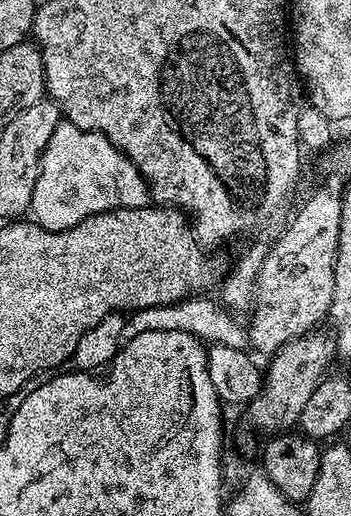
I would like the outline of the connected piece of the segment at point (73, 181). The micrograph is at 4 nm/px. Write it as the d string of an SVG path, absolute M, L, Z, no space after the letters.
M67 122L60 123L54 134L50 134L50 142L46 142L44 151L40 154L40 169L34 182L30 216L35 223L41 224L51 232L65 232L68 228L78 226L78 222L100 212L112 212L116 208L146 208L149 204L147 180L129 162L127 156L119 148L114 147L103 134L87 132Z

